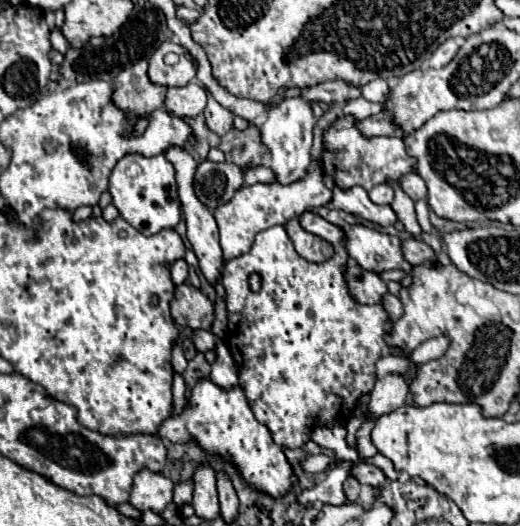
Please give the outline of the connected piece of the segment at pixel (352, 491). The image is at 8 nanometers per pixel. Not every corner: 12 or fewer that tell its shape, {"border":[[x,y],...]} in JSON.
{"border":[[348,478],[342,488],[348,504],[356,504],[358,480]]}

